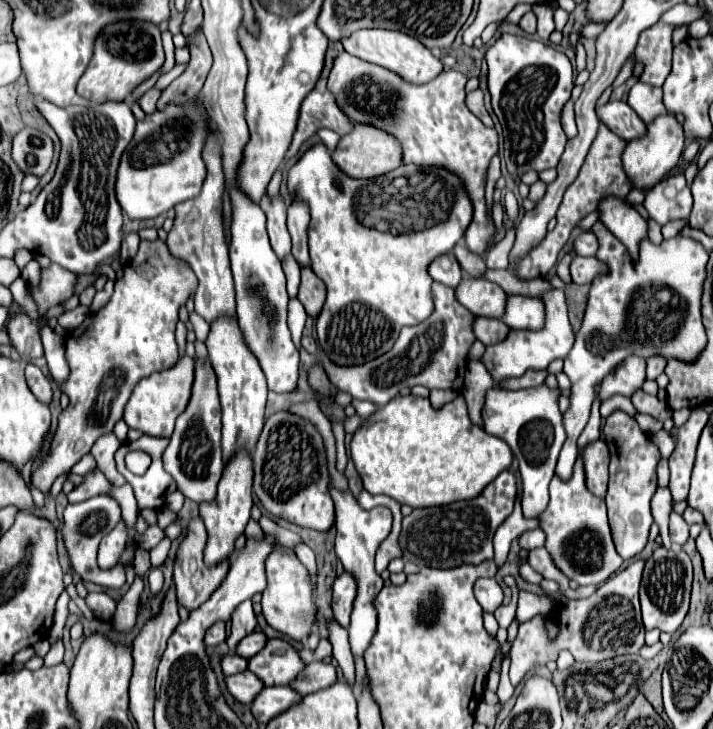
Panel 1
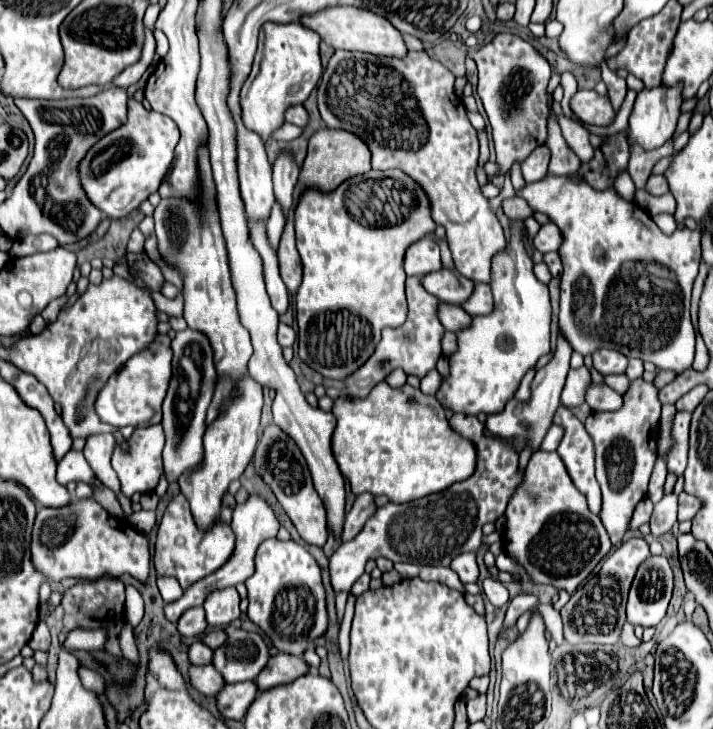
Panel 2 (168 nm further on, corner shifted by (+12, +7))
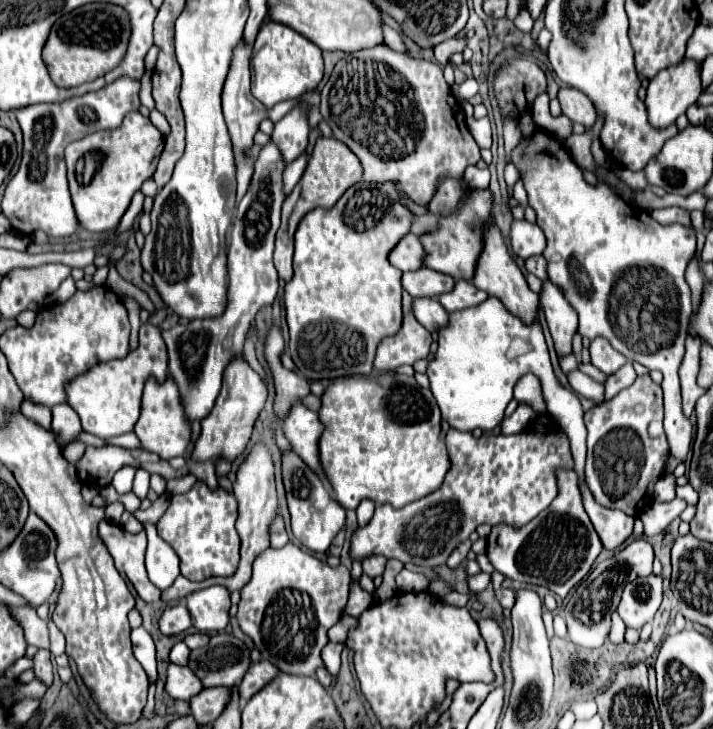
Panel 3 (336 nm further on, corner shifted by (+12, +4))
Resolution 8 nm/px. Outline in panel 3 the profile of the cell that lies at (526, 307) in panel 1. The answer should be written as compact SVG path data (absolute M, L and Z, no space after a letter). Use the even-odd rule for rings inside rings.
M456 281L454 289L450 293L444 293L438 297L440 305L452 313L452 311L460 311L466 307L476 307L480 305L488 295L480 289L476 289L474 285L470 285L468 281Z

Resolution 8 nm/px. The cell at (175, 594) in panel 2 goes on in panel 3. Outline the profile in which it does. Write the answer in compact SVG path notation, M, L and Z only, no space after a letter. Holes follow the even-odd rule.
M144 523L144 531L148 535L148 549L146 549L148 577L158 589L166 589L180 575L178 555L168 543L164 543L158 537L156 525Z

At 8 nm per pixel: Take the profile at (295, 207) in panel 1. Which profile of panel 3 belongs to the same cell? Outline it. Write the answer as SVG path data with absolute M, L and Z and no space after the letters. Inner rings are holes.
M308 91L308 95L300 95L298 105L282 121L274 125L272 137L278 143L286 163L294 161L306 149L308 133L310 133L308 113L310 113L310 107L318 103L320 103L320 93Z

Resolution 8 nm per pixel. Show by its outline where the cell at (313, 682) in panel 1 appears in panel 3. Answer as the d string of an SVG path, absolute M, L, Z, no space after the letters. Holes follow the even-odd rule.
M264 659L258 663L252 663L252 667L248 667L248 673L240 683L240 705L246 703L252 695L256 695L266 683L270 683L274 675L278 675L278 669L272 663Z

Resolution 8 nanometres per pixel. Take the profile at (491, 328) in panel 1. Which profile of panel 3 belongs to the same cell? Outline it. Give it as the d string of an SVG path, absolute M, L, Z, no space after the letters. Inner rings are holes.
M414 299L412 301L412 311L418 323L422 323L430 333L438 331L448 323L448 313L436 299Z

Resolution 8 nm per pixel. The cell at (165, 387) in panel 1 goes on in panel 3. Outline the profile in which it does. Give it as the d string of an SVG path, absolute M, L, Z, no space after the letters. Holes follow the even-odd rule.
M154 325L140 327L140 345L136 351L128 353L124 359L114 359L108 363L96 363L84 375L78 375L64 389L68 395L70 407L80 415L82 429L100 439L110 439L134 429L140 417L140 399L144 381L154 375L158 381L164 381L168 373L168 355L166 345L160 335L160 329Z

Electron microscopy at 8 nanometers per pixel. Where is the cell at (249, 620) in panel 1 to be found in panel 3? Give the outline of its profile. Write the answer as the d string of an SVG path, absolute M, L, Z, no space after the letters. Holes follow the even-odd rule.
M220 585L194 591L186 599L186 607L188 613L192 613L192 625L202 633L222 631L230 621L230 595Z

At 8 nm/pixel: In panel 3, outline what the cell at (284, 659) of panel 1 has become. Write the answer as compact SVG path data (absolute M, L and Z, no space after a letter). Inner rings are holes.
M230 633L214 635L206 647L190 651L186 667L202 681L202 687L232 687L248 671L250 651Z

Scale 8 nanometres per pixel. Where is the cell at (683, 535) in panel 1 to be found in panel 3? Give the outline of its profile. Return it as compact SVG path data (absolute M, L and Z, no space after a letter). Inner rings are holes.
M676 497L668 503L650 503L648 507L644 507L644 511L638 515L644 523L644 535L652 537L664 531L686 509L686 505L688 503L684 499Z

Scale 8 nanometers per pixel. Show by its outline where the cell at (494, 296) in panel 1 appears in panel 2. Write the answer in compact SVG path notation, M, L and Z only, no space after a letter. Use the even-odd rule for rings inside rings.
M446 268L426 274L422 278L422 284L440 302L458 304L458 306L462 306L468 300L468 296L472 296L472 288L474 288L474 280L468 280L466 276L460 276L460 272Z

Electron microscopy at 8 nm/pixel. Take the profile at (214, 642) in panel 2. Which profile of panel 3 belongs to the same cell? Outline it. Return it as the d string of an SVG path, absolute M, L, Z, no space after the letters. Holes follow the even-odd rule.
M194 633L194 635L186 635L186 637L184 637L184 643L186 643L188 649L204 647L204 645L208 645L208 641L210 641L210 637L204 635L204 633Z

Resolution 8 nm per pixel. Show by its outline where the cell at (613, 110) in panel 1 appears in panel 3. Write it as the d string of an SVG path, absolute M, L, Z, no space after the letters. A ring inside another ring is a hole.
M562 87L558 91L558 101L562 107L562 115L566 115L574 123L582 123L586 127L594 125L596 109L582 91L572 89L572 87Z

